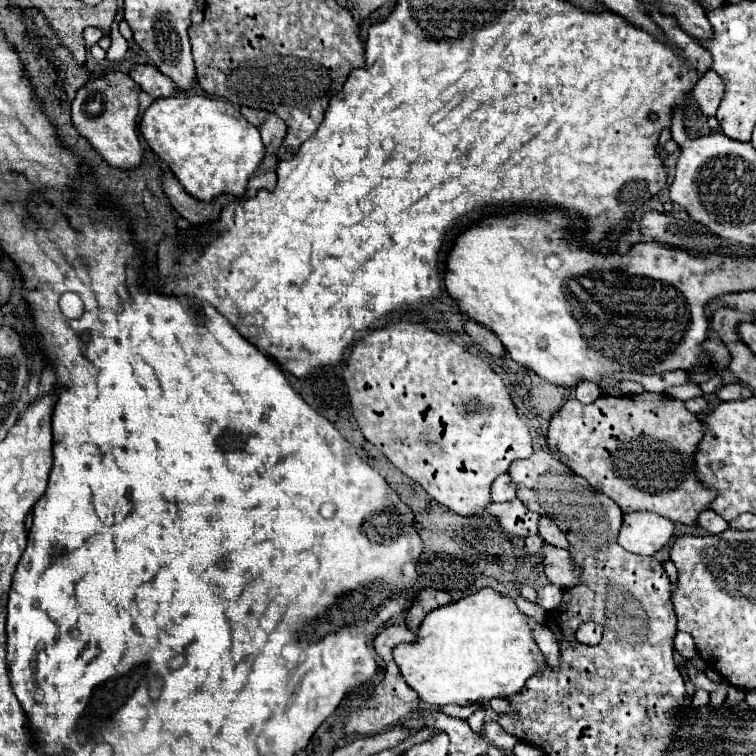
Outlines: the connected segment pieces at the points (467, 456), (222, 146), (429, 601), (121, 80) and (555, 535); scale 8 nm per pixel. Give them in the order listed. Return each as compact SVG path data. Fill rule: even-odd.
M400 321L364 335L352 347L342 367L342 377L348 387L352 415L362 435L380 449L394 467L422 485L432 499L454 513L480 517L492 529L502 531L494 517L484 515L482 507L490 505L492 481L508 473L512 461L532 455L532 435L518 417L500 375L496 375L488 363L470 355L452 339L428 331L420 323Z
M176 95L154 99L140 117L140 133L150 149L172 169L184 189L202 201L220 193L244 197L248 179L264 157L264 145L254 125L240 117L240 111L216 97Z
M422 589L416 597L416 601L412 603L412 607L406 613L406 625L410 631L418 631L420 621L426 617L426 613L430 613L436 607L442 607L446 603L450 603L450 593L446 591L438 591L438 589Z
M112 71L94 81L86 81L72 101L72 123L82 137L112 165L120 169L134 169L142 161L142 147L136 133L140 87L130 75Z
M540 517L540 521L538 521L538 533L540 533L540 537L542 537L546 543L556 545L556 547L562 547L562 549L568 549L568 539L566 539L566 535L558 529L558 525L556 525L552 519Z

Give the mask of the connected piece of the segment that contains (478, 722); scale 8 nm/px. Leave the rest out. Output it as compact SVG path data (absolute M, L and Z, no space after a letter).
M482 707L467 719L469 726L471 727L472 731L476 733L476 735L480 735L480 733L482 732L486 715L485 708L486 707Z

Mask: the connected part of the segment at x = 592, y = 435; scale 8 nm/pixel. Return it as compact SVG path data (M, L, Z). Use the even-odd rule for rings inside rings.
M640 393L624 397L600 395L594 403L582 405L578 399L568 399L550 419L546 445L564 461L576 475L584 477L596 491L608 495L624 513L652 511L684 525L694 525L700 511L708 509L714 491L706 489L694 475L694 451L702 439L700 419L684 407L684 401L672 399L666 393Z

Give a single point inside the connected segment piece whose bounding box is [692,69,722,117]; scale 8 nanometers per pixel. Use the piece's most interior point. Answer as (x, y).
(707, 99)

